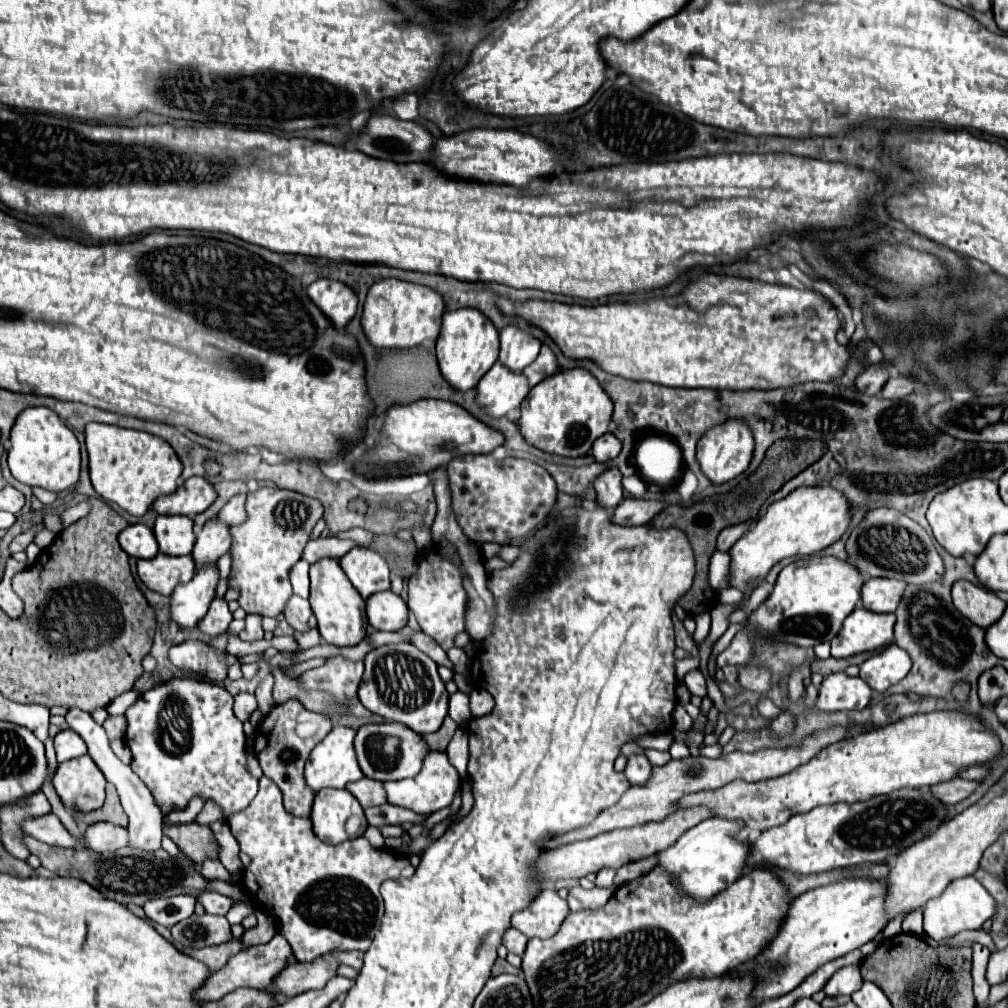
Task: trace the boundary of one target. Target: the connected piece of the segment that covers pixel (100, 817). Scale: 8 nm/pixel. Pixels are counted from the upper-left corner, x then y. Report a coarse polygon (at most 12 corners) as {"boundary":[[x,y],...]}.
{"boundary":[[107,786],[103,808],[79,816],[75,822],[113,822],[125,828],[127,814],[121,808],[115,788]]}

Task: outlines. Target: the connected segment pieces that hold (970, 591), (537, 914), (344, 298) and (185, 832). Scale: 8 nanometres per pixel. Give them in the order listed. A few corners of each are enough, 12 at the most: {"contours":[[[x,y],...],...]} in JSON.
{"contours":[[[957,580],[955,608],[981,628],[1005,612],[995,592]],[[547,886],[511,926],[527,938],[551,938],[567,902]],[[325,278],[307,296],[343,330],[355,316],[357,296],[341,282]],[[167,824],[163,834],[193,862],[217,858],[207,826]]]}

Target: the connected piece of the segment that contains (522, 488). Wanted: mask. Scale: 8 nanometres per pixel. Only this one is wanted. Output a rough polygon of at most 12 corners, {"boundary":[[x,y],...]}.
{"boundary":[[519,458],[447,464],[451,506],[475,544],[523,542],[557,502]]}

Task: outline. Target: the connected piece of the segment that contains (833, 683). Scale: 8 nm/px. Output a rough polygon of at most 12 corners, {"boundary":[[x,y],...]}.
{"boundary":[[845,672],[829,674],[817,698],[825,712],[863,710],[873,690]]}

